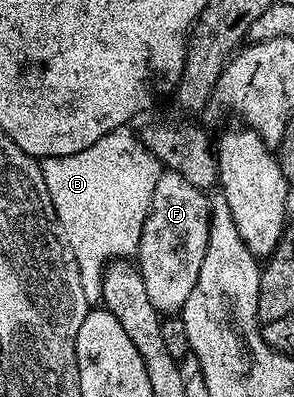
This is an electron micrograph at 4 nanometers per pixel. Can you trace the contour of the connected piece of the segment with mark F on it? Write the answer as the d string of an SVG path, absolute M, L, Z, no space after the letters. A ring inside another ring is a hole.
M163 170L160 181L156 181L156 193L152 193L152 205L144 221L144 233L140 233L136 256L144 289L148 289L148 301L152 301L159 313L181 312L184 301L188 301L188 293L192 293L192 285L196 285L196 277L200 277L209 232L210 199L207 192L191 183L179 170Z

